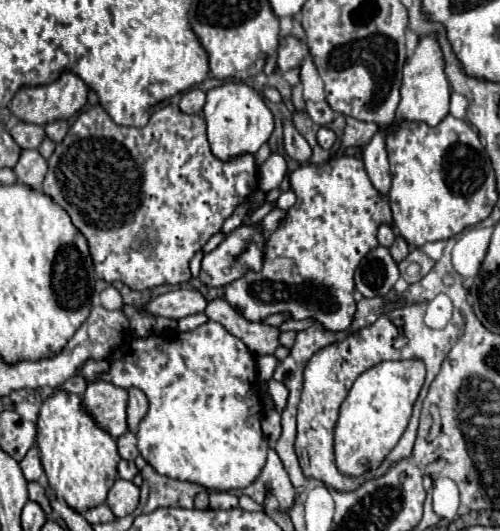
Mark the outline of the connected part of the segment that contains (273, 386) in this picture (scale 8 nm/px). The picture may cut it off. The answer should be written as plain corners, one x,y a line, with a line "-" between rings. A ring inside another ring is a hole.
270,379
270,381
268,381
268,391
270,391
270,397
272,397
272,401
274,401
276,411
284,411
286,401
288,401
288,391
286,391
286,387
284,387
282,383

